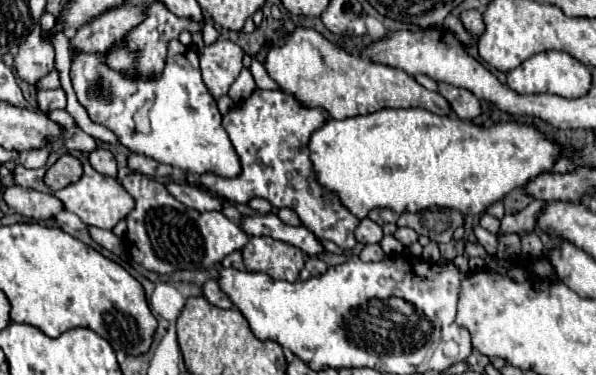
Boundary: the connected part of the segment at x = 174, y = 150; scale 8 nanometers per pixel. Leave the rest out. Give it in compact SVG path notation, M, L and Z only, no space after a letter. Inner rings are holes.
M170 40L168 58L166 58L166 66L164 66L162 74L158 74L150 80L130 78L126 74L114 72L106 64L106 56L108 56L108 52L88 54L88 52L72 50L72 70L70 70L72 86L78 96L78 102L86 108L92 122L102 124L108 130L112 130L118 136L120 144L124 144L128 150L150 156L150 158L170 164L170 166L176 166L184 172L190 172L190 174L214 172L218 176L228 176L228 178L234 178L240 172L240 160L236 156L236 150L234 150L228 134L224 132L224 128L220 124L222 114L218 112L216 100L214 100L214 96L210 96L208 88L202 84L202 76L200 76L200 68L198 68L198 52L194 46L184 46L178 40ZM140 108L148 108L148 118L152 124L152 128L148 132L138 130L138 126L134 122L134 114Z

